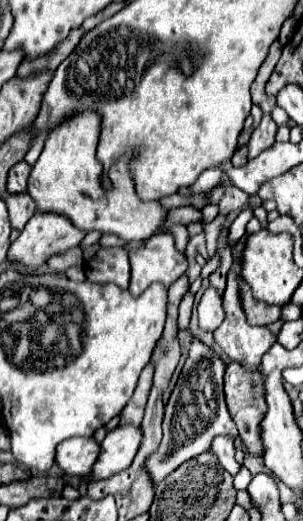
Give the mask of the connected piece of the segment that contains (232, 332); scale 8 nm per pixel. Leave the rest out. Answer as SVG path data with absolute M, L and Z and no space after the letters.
M237 264L229 276L227 276L227 290L223 294L223 304L225 304L225 320L221 322L221 326L215 330L215 342L223 348L223 352L231 358L231 360L237 360L245 370L249 372L255 372L259 370L259 364L261 364L261 356L271 348L271 344L275 342L275 334L271 334L267 328L261 328L261 326L251 326L247 324L245 320L245 314L241 310L241 302L239 302L239 296L237 296L237 280L235 276L241 272L241 266Z

